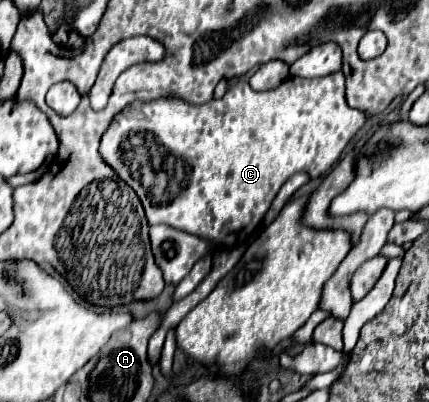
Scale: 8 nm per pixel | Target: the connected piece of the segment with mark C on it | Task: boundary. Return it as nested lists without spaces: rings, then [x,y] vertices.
[[[337,72],[323,78],[289,76],[281,82],[281,86],[269,92],[255,92],[247,82],[237,82],[221,100],[211,100],[201,106],[191,106],[173,98],[159,98],[147,104],[137,102],[115,116],[109,130],[101,138],[99,152],[103,160],[119,174],[119,178],[133,186],[145,208],[149,226],[167,224],[181,232],[199,236],[215,248],[225,248],[225,242],[240,245],[258,230],[275,194],[291,174],[303,170],[311,178],[323,176],[337,162],[351,136],[365,124],[365,114],[349,108],[343,96],[345,78],[341,72]]]

